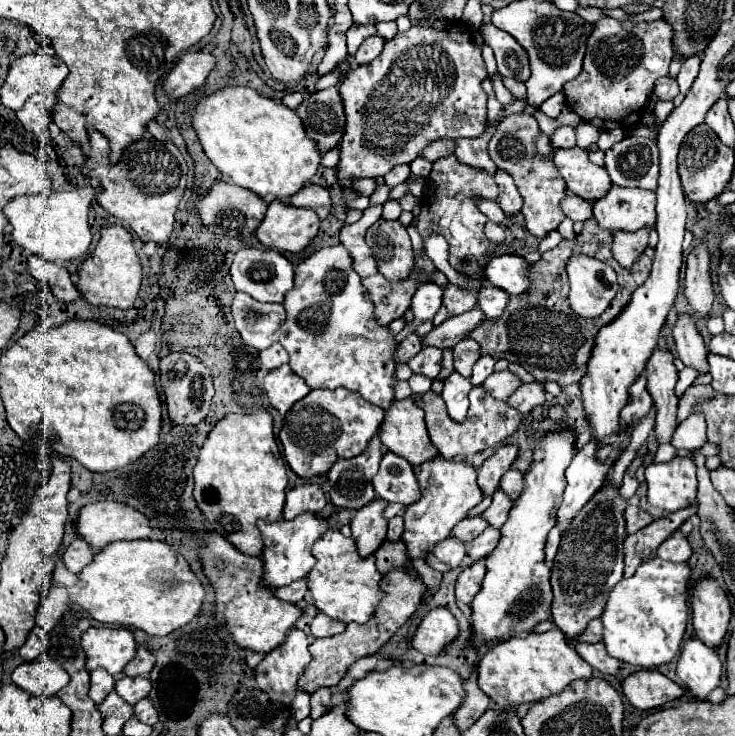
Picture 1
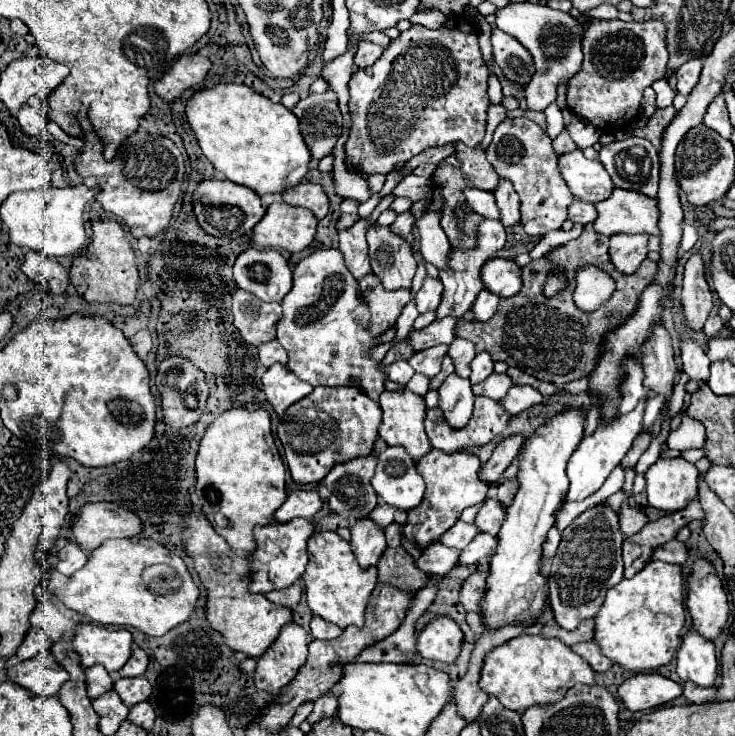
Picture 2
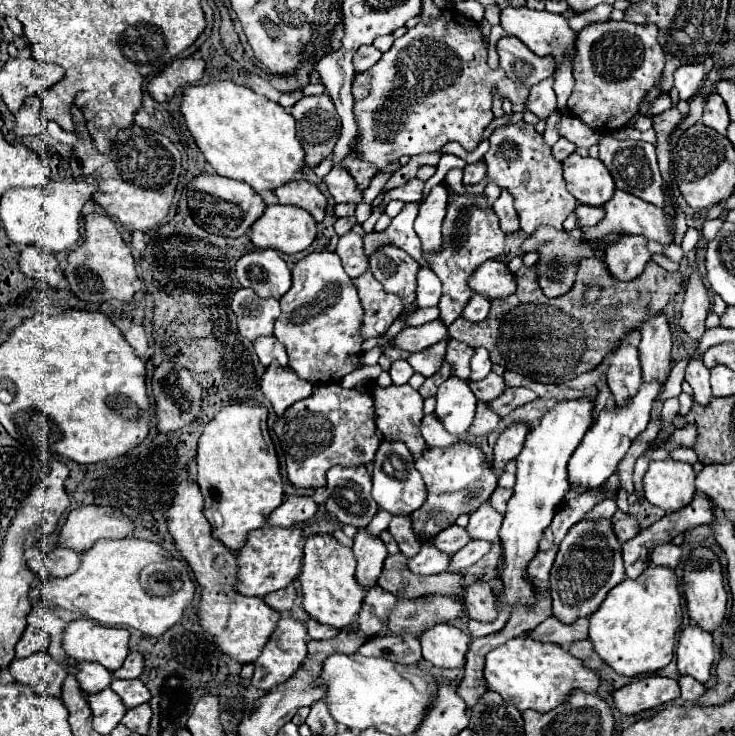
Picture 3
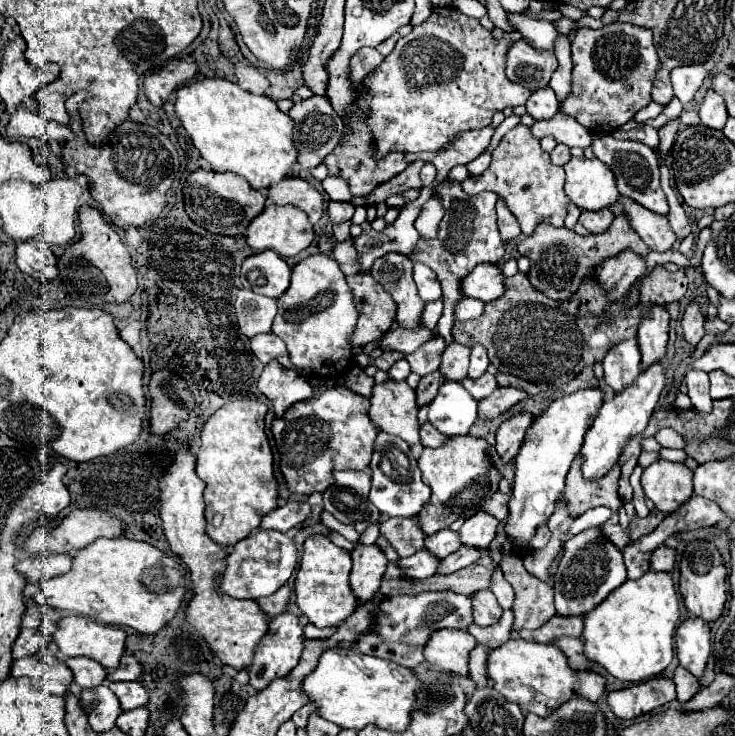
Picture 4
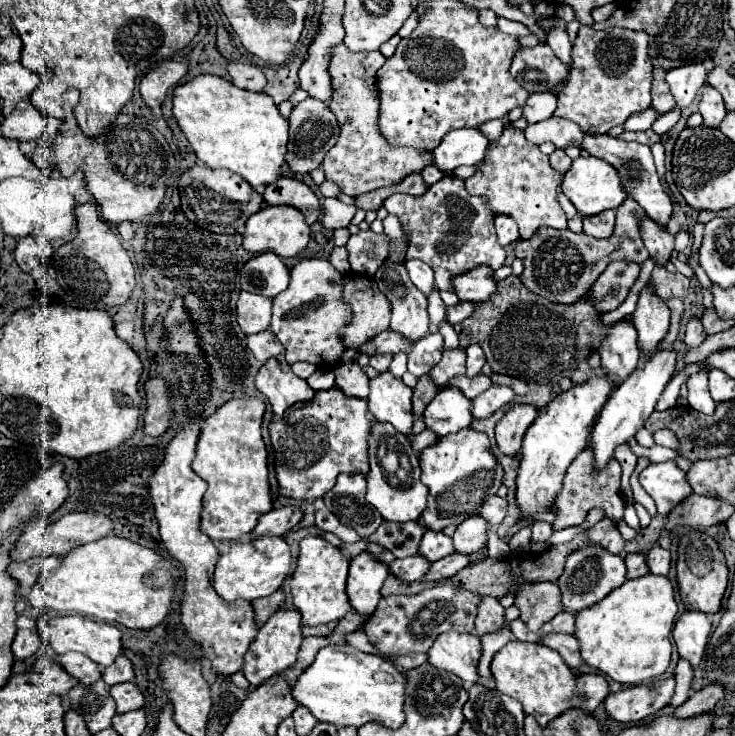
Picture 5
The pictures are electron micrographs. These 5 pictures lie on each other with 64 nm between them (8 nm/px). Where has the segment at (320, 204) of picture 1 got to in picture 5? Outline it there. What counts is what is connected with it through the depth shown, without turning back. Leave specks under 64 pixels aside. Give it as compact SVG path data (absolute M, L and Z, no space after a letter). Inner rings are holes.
M278 178L276 182L268 184L264 194L262 194L266 204L286 204L286 206L294 206L298 208L304 218L306 224L314 224L320 218L320 202L316 198L316 194L300 180L296 178Z

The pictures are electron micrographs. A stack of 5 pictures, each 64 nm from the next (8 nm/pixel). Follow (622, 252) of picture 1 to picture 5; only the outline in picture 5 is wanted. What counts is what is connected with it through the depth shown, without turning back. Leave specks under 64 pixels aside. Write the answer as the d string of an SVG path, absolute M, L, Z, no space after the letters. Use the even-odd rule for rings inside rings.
M628 262L608 264L608 268L600 274L596 284L590 288L592 304L596 304L600 312L610 312L618 308L626 300L638 274L640 274L638 264L628 264Z

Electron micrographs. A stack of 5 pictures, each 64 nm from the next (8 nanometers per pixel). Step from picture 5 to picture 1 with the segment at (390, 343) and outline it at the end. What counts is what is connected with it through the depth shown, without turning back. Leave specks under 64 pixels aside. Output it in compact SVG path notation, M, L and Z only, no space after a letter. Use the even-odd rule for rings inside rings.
M474 308L466 314L460 314L460 316L452 316L448 320L444 320L440 326L434 326L432 332L428 332L422 338L422 346L436 346L442 350L452 348L462 338L466 338L468 332L472 328L476 328L482 320L484 320L484 314L478 308Z

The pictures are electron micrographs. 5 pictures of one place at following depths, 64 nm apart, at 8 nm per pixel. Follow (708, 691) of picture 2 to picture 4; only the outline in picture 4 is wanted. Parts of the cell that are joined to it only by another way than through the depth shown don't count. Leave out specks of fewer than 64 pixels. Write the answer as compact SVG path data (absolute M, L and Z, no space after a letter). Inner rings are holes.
M678 666L674 672L674 684L676 684L676 700L688 702L698 692L698 678L690 674L684 666Z

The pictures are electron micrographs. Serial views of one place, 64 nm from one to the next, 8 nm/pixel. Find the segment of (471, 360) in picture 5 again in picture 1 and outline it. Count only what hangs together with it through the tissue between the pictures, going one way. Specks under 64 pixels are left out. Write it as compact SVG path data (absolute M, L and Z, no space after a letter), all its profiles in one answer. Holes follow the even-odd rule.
M480 356L474 364L474 370L472 370L472 376L470 376L470 382L474 386L480 386L492 372L494 372L494 364L496 360L492 356Z

